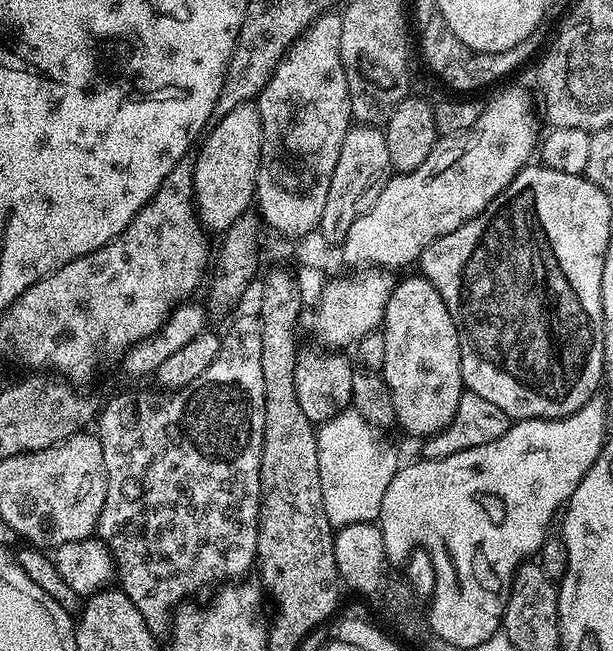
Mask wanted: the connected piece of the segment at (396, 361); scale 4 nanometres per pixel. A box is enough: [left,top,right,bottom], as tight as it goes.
[382,274,466,438]

